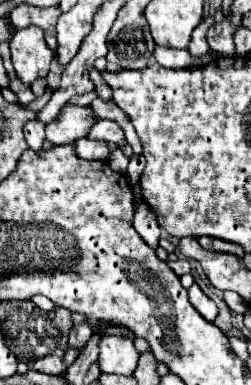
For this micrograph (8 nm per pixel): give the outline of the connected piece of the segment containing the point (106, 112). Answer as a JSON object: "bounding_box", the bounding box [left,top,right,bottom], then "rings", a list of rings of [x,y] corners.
{"bounding_box":[90,97,142,153],"rings":[[[98,97],[98,99],[94,99],[90,105],[92,105],[92,111],[94,111],[94,115],[96,115],[98,119],[114,119],[114,121],[118,121],[118,123],[122,125],[122,129],[124,129],[124,133],[126,133],[126,141],[130,143],[130,147],[134,149],[134,153],[140,153],[140,151],[142,151],[140,141],[138,141],[138,135],[136,135],[132,123],[130,123],[130,119],[126,117],[126,113],[122,113],[122,111],[116,107],[116,103],[114,103],[112,99],[110,99],[110,101],[102,101],[102,99]]]}

